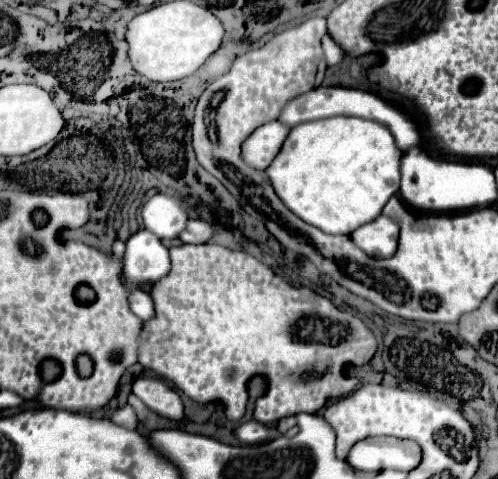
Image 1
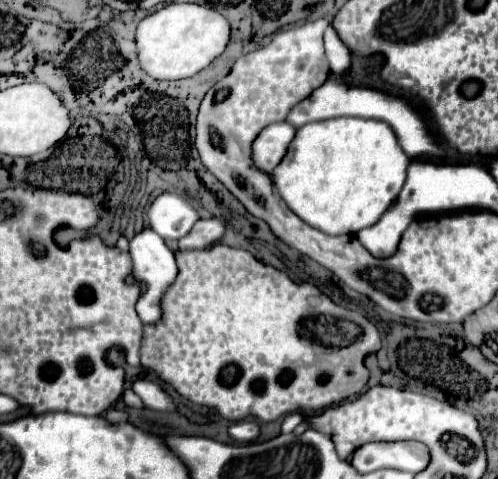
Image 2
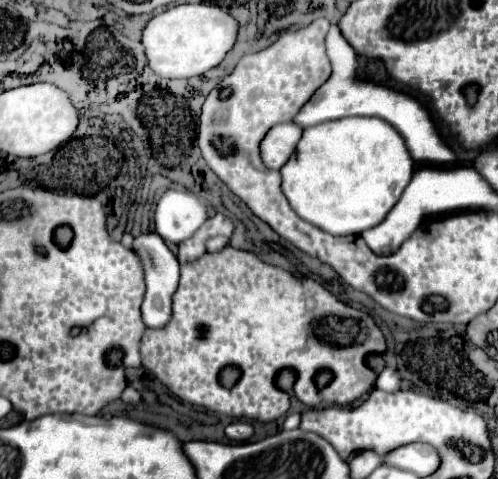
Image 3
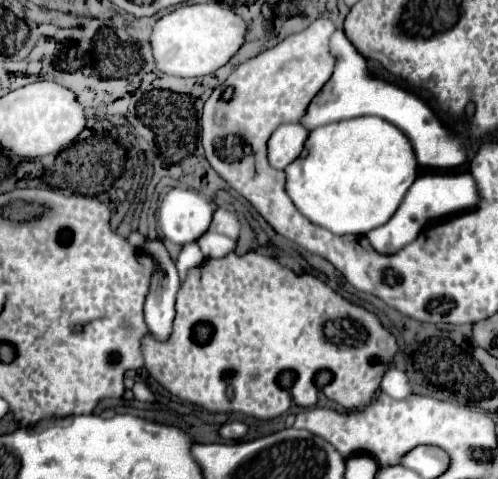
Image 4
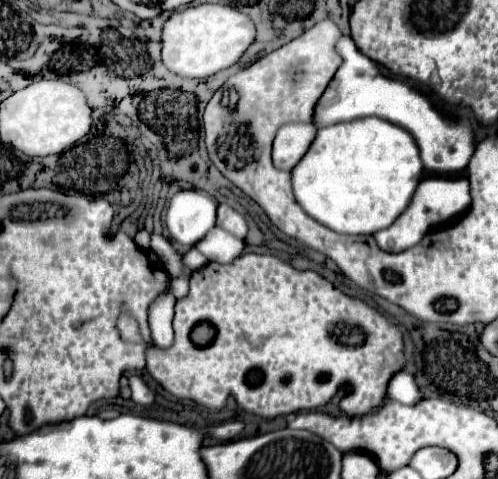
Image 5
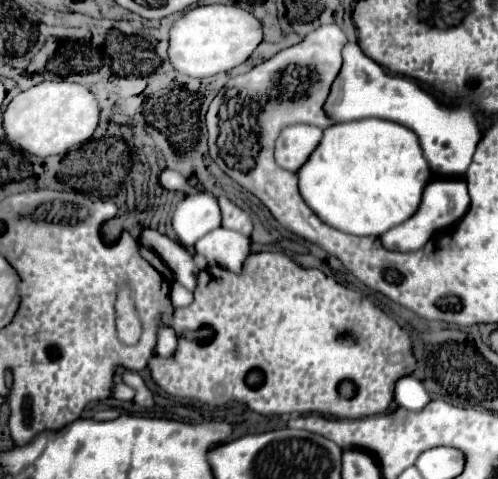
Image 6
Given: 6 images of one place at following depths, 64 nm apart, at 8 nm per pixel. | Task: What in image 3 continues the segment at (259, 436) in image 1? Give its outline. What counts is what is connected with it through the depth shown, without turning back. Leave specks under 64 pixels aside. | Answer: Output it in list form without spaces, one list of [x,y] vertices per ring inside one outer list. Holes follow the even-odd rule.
[[[232,422],[226,426],[226,436],[236,442],[244,442],[252,436],[252,426],[246,422]]]

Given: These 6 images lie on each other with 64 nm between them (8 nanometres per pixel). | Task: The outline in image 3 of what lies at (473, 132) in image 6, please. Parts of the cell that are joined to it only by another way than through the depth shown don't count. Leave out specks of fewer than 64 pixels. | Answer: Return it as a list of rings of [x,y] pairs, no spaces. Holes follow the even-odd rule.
[[[332,26],[325,39],[327,55],[332,65],[330,78],[314,92],[314,96],[304,104],[304,108],[298,112],[294,122],[300,128],[310,128],[320,122],[330,122],[346,116],[376,116],[392,124],[404,138],[412,158],[416,162],[424,164],[452,164],[456,160],[456,154],[444,144],[442,136],[438,134],[438,128],[428,114],[428,110],[412,96],[392,90],[382,84],[364,82],[358,78],[358,54],[352,50],[352,46],[346,42],[338,26]]]

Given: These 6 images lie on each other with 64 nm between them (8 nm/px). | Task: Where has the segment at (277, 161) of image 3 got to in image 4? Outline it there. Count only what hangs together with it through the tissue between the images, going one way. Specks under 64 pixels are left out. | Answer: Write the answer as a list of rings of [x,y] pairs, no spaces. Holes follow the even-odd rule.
[[[282,124],[268,140],[268,160],[276,170],[284,170],[296,156],[300,156],[304,148],[304,140],[308,138],[308,128],[302,124]]]

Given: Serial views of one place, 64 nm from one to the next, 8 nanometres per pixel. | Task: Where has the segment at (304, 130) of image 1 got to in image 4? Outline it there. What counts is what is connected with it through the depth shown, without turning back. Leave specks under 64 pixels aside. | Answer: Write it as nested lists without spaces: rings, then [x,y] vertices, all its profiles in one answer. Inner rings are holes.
[[[362,116],[312,130],[300,158],[296,158],[286,168],[286,178],[286,190],[294,206],[308,220],[324,226],[334,234],[366,234],[368,230],[386,224],[394,216],[404,194],[418,178],[418,162],[414,156],[414,148],[404,132],[378,116]]]

